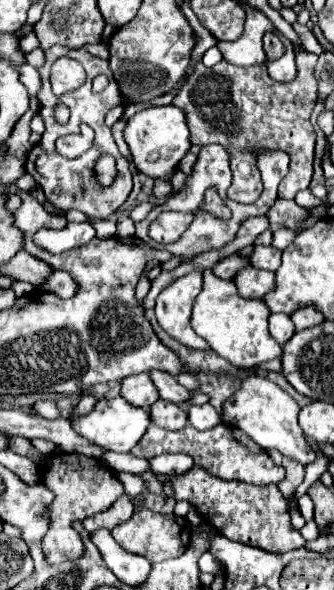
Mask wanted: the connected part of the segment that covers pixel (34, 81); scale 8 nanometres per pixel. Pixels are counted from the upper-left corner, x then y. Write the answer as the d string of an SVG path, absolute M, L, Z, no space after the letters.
M20 64L20 82L28 88L28 92L36 94L40 90L40 76L36 72L36 68L32 68L30 64Z

